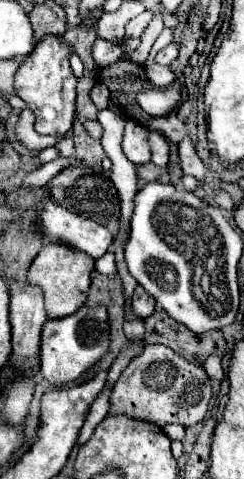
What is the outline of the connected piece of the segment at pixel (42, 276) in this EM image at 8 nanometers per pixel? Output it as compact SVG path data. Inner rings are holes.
M45 243L35 261L29 269L29 283L37 283L43 289L45 295L45 311L49 319L59 319L65 315L71 315L87 301L87 291L91 283L91 273L95 269L95 259L91 255L85 255L83 251L77 251L73 247L67 247L65 243Z

